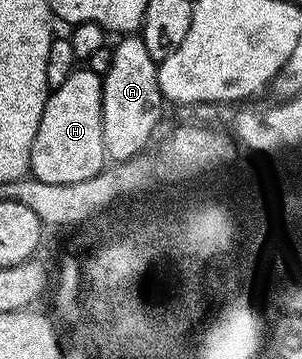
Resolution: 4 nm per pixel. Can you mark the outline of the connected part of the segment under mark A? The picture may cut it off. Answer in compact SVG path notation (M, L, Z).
M128 33L121 39L124 40L111 48L112 60L102 76L102 141L105 156L112 163L124 163L134 158L153 142L152 134L166 108L165 97L158 85L158 63L150 57L143 38Z

